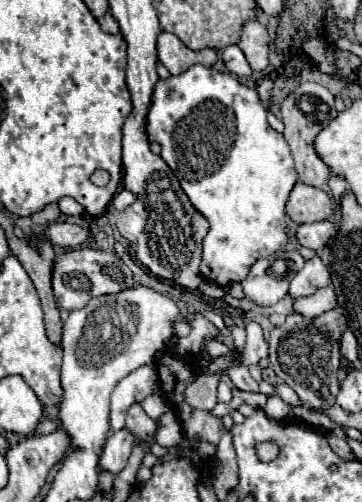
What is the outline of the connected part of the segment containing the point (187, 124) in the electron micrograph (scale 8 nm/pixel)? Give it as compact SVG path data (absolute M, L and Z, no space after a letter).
M194 65L182 75L158 81L146 131L150 141L158 141L162 145L162 159L180 179L180 185L194 209L210 223L210 231L204 237L202 265L210 269L216 285L226 287L234 281L242 281L254 261L270 257L286 247L288 235L284 203L298 181L298 173L294 169L288 143L282 133L276 133L268 125L266 109L254 89L244 87L230 73L218 73L214 69Z

